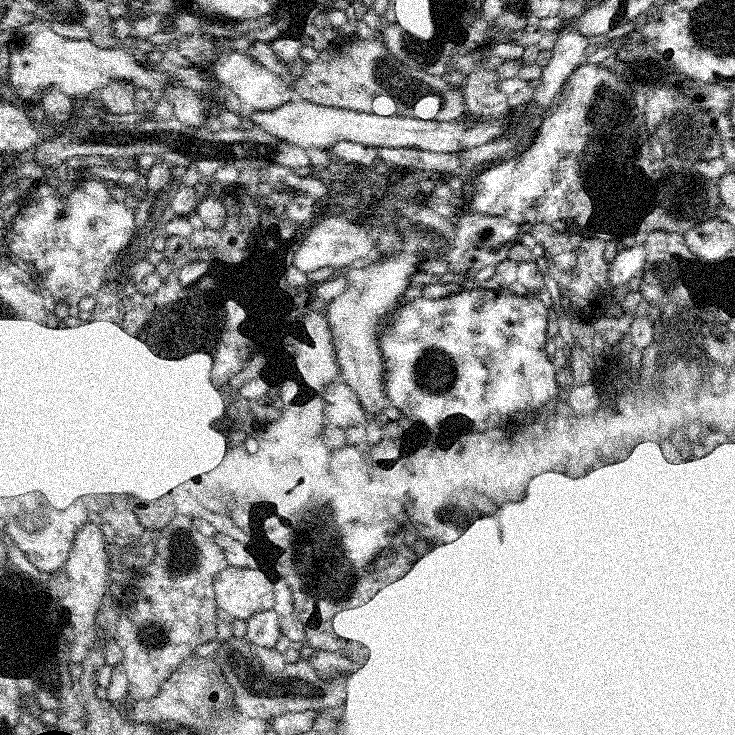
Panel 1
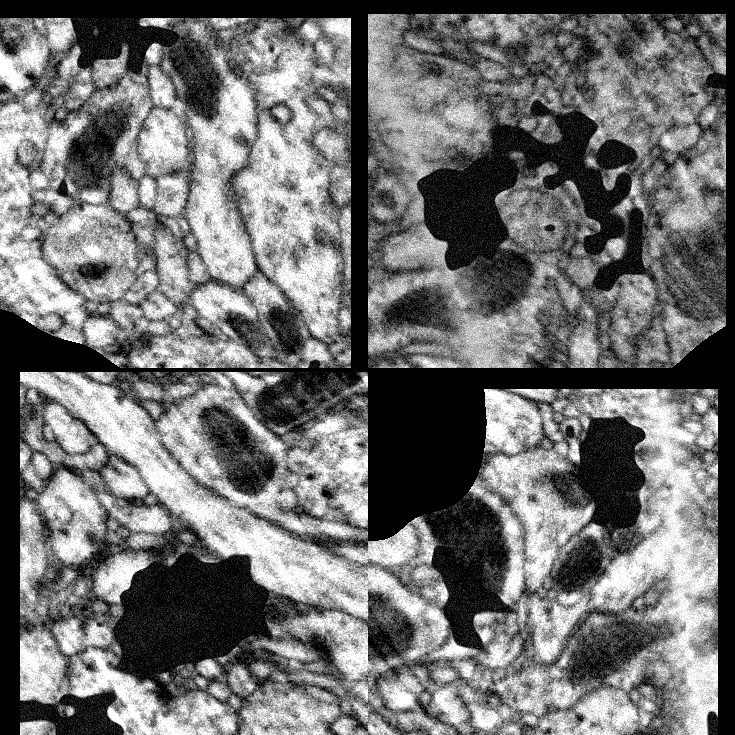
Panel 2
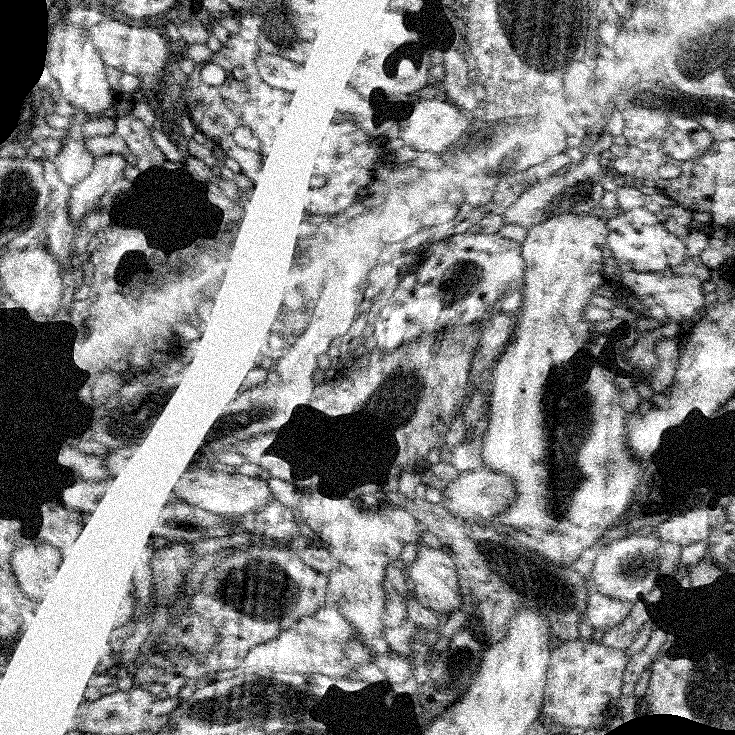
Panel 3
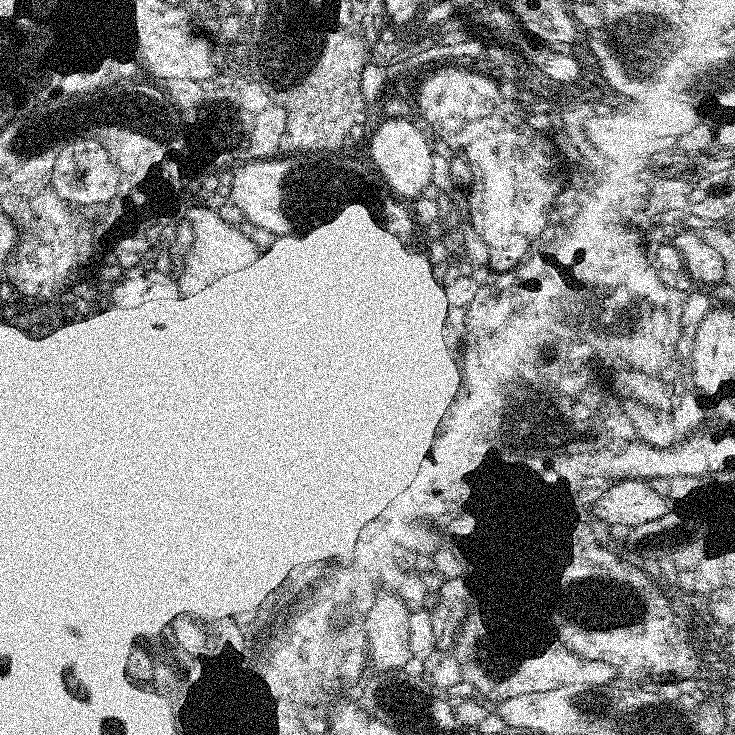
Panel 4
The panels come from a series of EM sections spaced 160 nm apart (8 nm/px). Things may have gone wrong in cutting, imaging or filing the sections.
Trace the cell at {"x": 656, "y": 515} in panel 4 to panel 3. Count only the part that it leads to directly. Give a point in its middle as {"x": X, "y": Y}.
{"x": 227, "y": 494}

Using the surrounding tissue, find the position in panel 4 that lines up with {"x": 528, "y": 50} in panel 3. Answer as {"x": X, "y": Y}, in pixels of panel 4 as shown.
{"x": 307, "y": 81}

